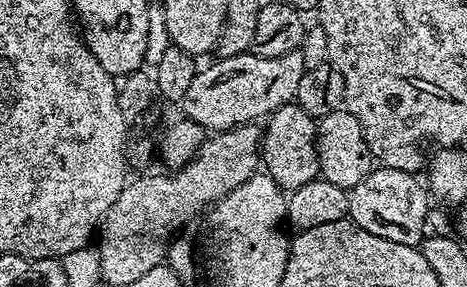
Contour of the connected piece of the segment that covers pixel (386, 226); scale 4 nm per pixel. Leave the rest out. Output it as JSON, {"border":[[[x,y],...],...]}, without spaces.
{"border":[[[389,166],[373,168],[356,187],[348,191],[348,218],[357,222],[366,232],[374,232],[374,236],[382,236],[382,240],[394,240],[394,244],[406,244],[419,247],[426,237],[424,225],[428,222],[428,202],[430,194],[425,183],[416,179],[415,173]]]}

